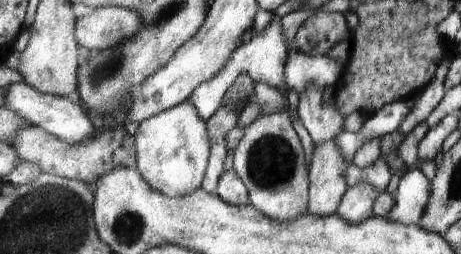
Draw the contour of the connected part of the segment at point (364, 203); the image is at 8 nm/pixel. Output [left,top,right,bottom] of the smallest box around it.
[337,182,379,223]

